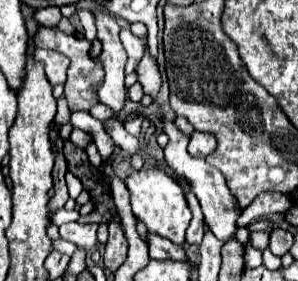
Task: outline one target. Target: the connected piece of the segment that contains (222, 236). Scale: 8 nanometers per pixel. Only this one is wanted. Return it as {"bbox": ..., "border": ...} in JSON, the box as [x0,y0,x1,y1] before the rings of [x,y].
{"bbox":[160,115,242,241],"border":[[[160,115],[160,121],[162,121],[162,131],[168,135],[168,145],[164,147],[164,161],[166,165],[172,169],[174,175],[182,177],[188,181],[192,193],[196,195],[196,199],[200,201],[200,207],[202,207],[202,213],[204,213],[204,219],[208,223],[208,227],[212,229],[212,233],[220,239],[220,241],[228,241],[232,239],[232,233],[236,231],[236,219],[240,217],[242,209],[236,205],[236,197],[232,197],[226,181],[224,181],[224,175],[208,165],[202,157],[192,157],[188,153],[188,137],[174,125],[174,121],[166,119]]]}

